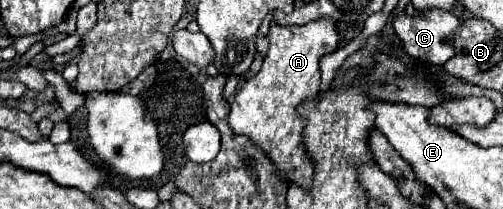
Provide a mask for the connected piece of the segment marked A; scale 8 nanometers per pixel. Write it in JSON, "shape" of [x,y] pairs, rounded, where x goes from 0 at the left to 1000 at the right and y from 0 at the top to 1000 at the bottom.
{"shape":[[[638,81],[630,100],[606,110],[606,120],[555,120],[547,100],[539,100],[539,139],[535,139],[535,254],[523,282],[523,321],[519,340],[499,368],[495,388],[483,397],[483,416],[467,445],[467,474],[459,493],[459,541],[455,541],[455,598],[471,646],[487,646],[495,665],[503,665],[531,742],[539,742],[539,770],[563,818],[571,828],[571,856],[579,856],[579,746],[598,746],[602,780],[614,780],[600,804],[583,823],[581,866],[594,895],[602,895],[606,914],[618,904],[622,871],[624,785],[602,699],[602,608],[606,608],[606,569],[590,541],[590,502],[602,483],[614,483],[630,455],[634,407],[638,407],[638,340],[634,340],[634,292],[642,263],[662,254],[674,225],[674,158],[670,158],[670,100],[658,81]]]}

